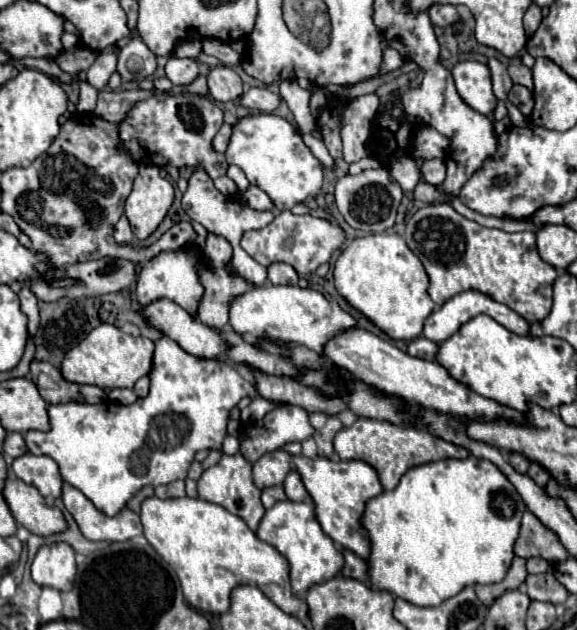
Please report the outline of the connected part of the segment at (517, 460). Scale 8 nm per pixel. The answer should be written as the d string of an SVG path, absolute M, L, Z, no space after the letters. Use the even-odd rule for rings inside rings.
M509 453L509 463L519 473L527 473L527 469L529 469L529 459L523 453Z

